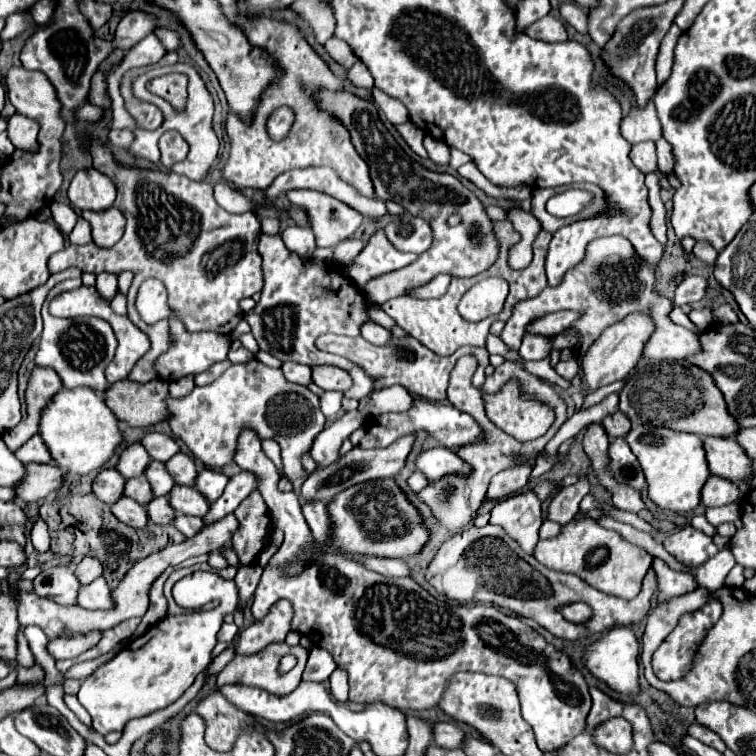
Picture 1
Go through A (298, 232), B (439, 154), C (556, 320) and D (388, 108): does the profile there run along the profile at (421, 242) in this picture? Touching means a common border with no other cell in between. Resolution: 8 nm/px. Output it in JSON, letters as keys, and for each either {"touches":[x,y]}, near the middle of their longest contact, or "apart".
{"A":"apart","B":"apart","C":"apart","D":"apart"}

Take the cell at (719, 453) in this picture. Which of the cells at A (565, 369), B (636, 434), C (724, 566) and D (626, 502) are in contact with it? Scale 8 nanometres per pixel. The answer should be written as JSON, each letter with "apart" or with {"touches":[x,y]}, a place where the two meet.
{"A":"apart","B":{"touches":[705,455]},"C":"apart","D":"apart"}

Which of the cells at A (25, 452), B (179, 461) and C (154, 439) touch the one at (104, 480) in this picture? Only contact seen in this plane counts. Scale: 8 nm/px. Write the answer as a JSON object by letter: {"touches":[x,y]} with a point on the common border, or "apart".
{"A":"apart","B":"apart","C":"apart"}

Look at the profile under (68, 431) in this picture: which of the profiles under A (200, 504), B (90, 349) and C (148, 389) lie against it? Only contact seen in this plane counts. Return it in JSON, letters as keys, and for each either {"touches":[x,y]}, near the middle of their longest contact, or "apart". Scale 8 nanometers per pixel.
{"A":"apart","B":{"touches":[84,386]},"C":{"touches":[110,409]}}

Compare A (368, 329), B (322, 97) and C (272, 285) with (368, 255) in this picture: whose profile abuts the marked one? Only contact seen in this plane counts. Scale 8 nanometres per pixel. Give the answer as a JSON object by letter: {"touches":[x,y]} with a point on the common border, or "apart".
{"A":"apart","B":{"touches":[387,272]},"C":{"touches":[348,277]}}

